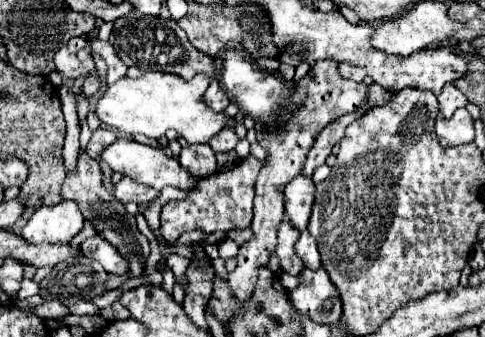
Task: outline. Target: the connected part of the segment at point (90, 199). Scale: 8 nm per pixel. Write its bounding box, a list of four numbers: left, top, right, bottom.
[62,153,150,289]

